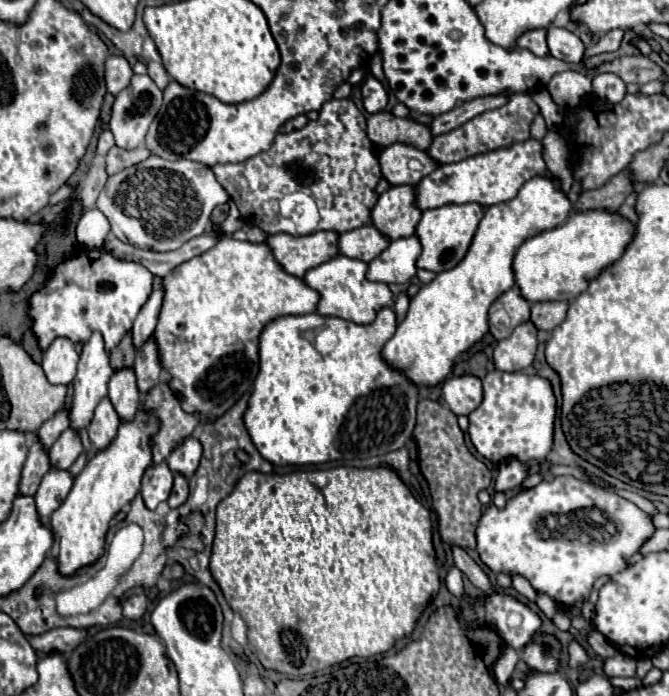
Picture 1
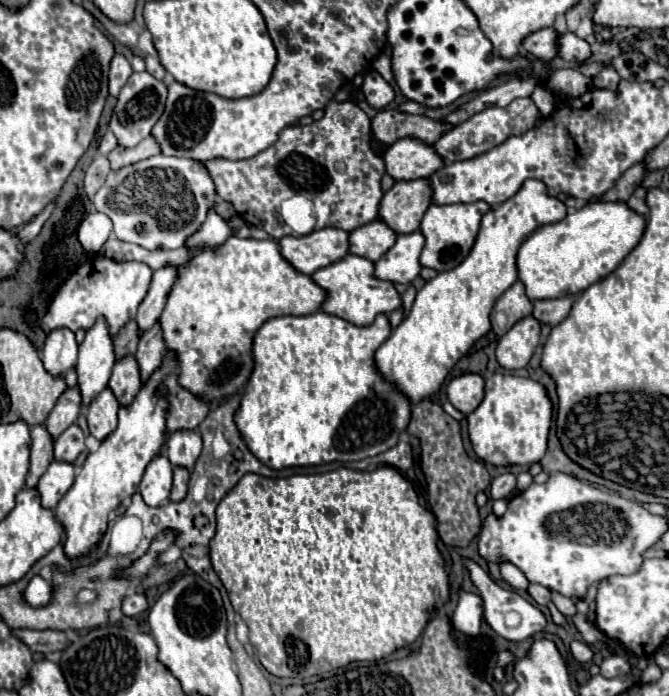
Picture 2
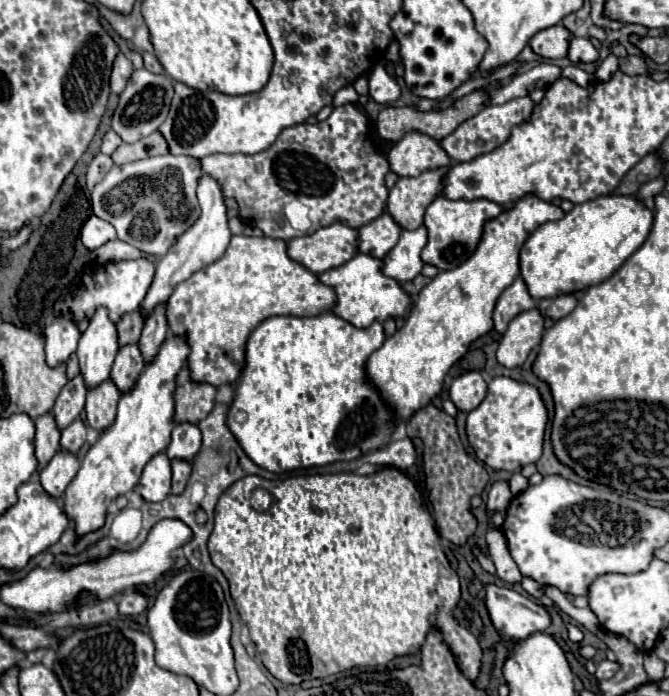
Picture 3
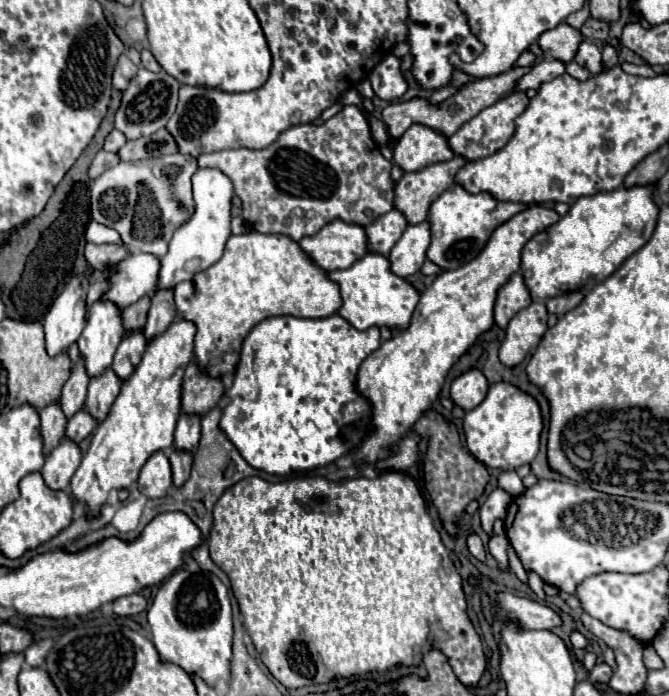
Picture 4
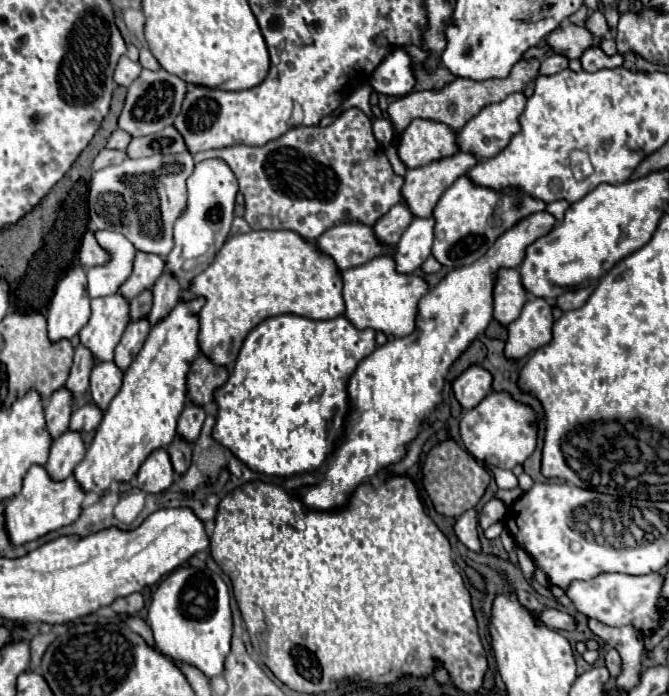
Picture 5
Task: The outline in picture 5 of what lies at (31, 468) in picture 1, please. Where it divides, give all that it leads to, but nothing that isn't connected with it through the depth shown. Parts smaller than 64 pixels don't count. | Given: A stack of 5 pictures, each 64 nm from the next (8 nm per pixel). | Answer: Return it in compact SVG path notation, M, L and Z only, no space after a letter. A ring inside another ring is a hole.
M60 388L58 392L52 394L50 402L46 400L44 404L44 416L48 424L48 434L52 440L58 440L66 430L72 414L72 398L66 388Z

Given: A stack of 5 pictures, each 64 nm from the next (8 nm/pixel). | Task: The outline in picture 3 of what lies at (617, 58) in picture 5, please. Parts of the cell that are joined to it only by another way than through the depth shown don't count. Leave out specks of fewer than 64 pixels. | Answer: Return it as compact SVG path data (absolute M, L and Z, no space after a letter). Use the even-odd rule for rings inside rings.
M572 36L572 40L568 42L568 60L570 60L572 64L594 62L596 58L598 58L598 50L592 46L590 40Z

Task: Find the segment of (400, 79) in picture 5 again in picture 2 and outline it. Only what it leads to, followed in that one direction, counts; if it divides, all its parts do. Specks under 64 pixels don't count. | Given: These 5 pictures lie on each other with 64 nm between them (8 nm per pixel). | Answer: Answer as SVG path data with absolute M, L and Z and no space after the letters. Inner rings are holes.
M374 70L364 78L362 92L366 96L366 102L376 110L382 110L394 98L392 86L386 80L382 80L382 76L378 72L374 72Z

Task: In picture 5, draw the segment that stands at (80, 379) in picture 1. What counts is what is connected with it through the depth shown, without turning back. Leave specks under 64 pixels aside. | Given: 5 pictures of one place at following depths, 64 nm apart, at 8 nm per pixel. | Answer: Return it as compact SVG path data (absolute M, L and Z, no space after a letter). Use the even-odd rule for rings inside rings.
M120 294L94 298L92 316L80 332L80 344L92 352L92 360L96 364L112 360L114 348L120 342L128 322L128 302Z

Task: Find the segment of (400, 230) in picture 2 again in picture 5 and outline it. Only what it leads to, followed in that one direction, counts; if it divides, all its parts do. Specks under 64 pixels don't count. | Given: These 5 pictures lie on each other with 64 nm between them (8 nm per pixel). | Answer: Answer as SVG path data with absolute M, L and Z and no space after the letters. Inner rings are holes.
M456 152L450 158L430 162L420 168L412 168L404 176L402 200L416 218L430 218L438 198L452 182L468 172L478 160L468 152Z

